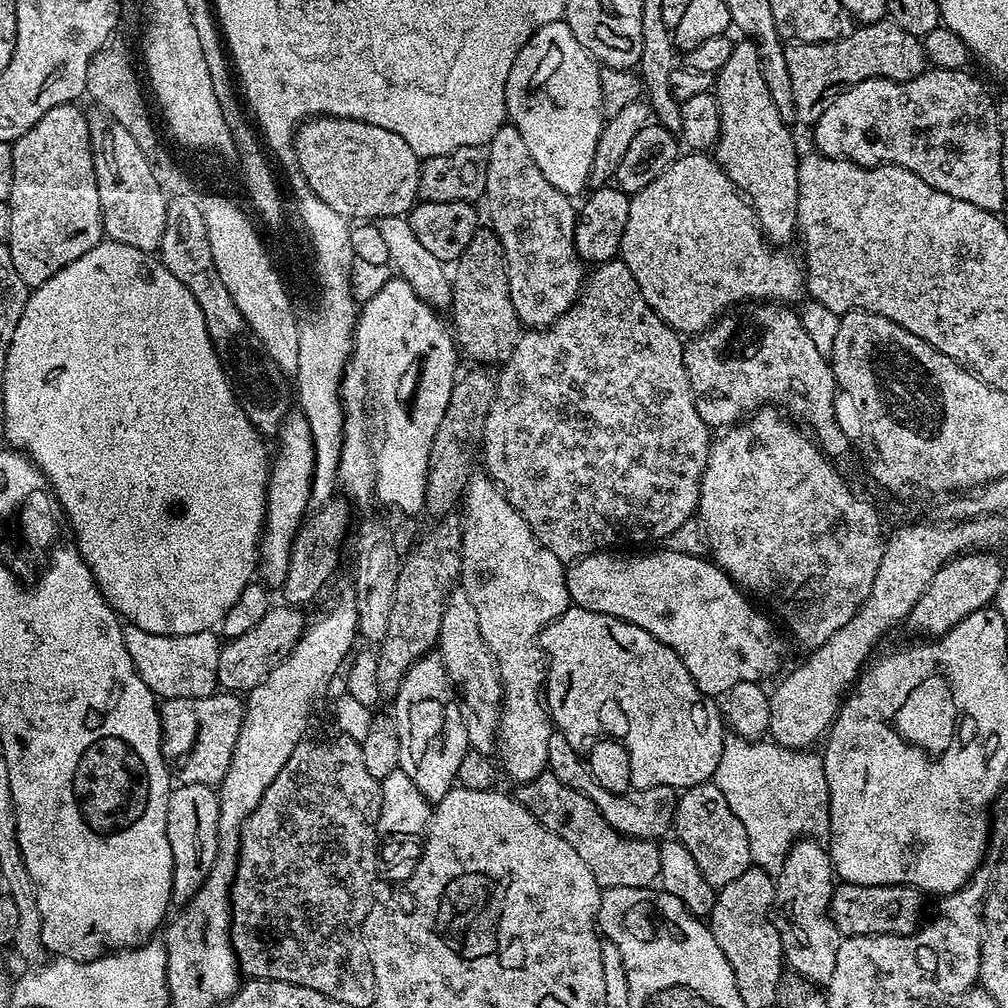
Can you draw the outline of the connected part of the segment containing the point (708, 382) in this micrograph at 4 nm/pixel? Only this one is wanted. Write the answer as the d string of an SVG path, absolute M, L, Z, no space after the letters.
M745 302L705 330L704 333L710 334L710 344L708 340L700 342L704 358L700 362L696 358L696 364L684 364L698 414L709 429L724 430L741 423L746 414L755 412L761 406L779 406L793 421L806 426L807 431L814 434L825 456L844 456L848 452L848 436L836 421L836 376L832 373L829 357L820 353L815 338L804 329L803 322L792 310L789 305L779 302Z

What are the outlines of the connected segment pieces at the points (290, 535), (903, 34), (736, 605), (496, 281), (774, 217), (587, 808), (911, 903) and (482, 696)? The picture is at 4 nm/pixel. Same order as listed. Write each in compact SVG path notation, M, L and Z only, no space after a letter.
M299 410L289 411L280 424L279 440L280 445L274 448L274 455L270 460L264 529L260 533L258 543L259 575L264 575L265 578L263 577L263 579L269 585L276 584L276 586L284 583L292 543L296 537L296 531L299 530L300 525L306 519L312 498L314 438L310 432L308 417Z
M890 18L873 24L860 24L853 27L852 33L842 40L802 44L792 42L784 49L786 67L790 70L790 87L794 90L794 110L796 119L802 125L815 125L826 110L828 99L842 91L853 88L858 82L867 80L916 80L926 70L926 57L921 37L902 30Z
M666 546L657 548L660 548L657 552L648 552L652 550L636 550L633 551L636 552L633 556L619 556L619 551L616 550L605 550L603 552L594 552L591 556L583 556L581 560L575 561L566 572L569 601L575 607L594 610L602 614L610 614L614 618L622 618L626 622L630 622L634 626L642 626L642 630L654 634L654 638L658 638L663 644L670 646L670 650L674 650L674 654L678 654L678 658L682 658L690 678L694 678L698 690L702 690L713 698L718 698L723 692L730 690L730 686L738 686L740 680L755 680L760 682L765 679L763 676L774 675L780 668L780 655L784 652L784 644L778 637L772 636L771 622L751 604L753 601L741 589L737 588L736 583L711 559L705 558L703 555L691 556L690 554L675 552Z
M480 228L469 246L454 262L452 271L452 307L450 324L457 347L473 363L490 366L507 360L522 334L522 325L510 299L509 275L506 274L501 240L490 228Z
M740 38L733 43L726 66L722 66L722 70L716 73L714 95L720 111L720 137L714 145L714 159L723 172L735 182L737 188L746 190L749 197L756 196L756 217L760 222L760 229L769 241L776 246L787 245L784 243L798 232L796 219L800 160L798 155L796 156L796 144L792 141L793 129L785 124L774 107L774 98L770 98L770 90L766 90L766 81L762 78L760 55L751 40Z
M550 771L541 772L535 780L523 781L517 788L520 789L515 789L514 795L518 803L526 806L526 810L530 810L534 814L534 818L538 818L538 822L542 822L542 826L546 826L554 834L566 838L566 842L570 842L570 846L574 846L574 850L578 850L582 862L586 862L586 866L590 866L590 874L594 874L601 889L617 888L618 886L646 888L657 883L660 875L660 845L657 841L636 840L633 836L624 836L606 818L601 817L594 802L590 802L590 798L586 798L586 794L558 782L556 775Z
M837 883L832 889L832 921L834 926L840 931L841 937L846 936L911 936L917 928L921 927L922 919L920 920L920 911L924 908L925 897L922 895L919 888L909 888L906 884L845 884Z
M459 586L453 587L448 593L438 637L438 655L456 689L469 749L491 753L497 747L500 730L500 673L496 671L496 662L492 659L487 642L482 638L482 630L478 630L478 610L474 610L466 590Z

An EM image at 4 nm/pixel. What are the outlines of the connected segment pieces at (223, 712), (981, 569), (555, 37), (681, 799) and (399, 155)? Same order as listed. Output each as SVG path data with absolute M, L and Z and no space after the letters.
M236 694L174 698L160 704L160 747L171 775L179 783L219 786L224 781L242 730L244 705L245 701Z
M995 551L966 552L963 556L955 556L950 562L946 562L930 578L930 586L918 598L918 602L910 610L906 624L916 632L921 632L924 638L939 638L944 636L962 622L970 614L989 607L995 601L998 586L1006 578L1004 564L999 560Z
M559 19L550 22L546 26L542 26L532 35L530 42L526 42L526 46L522 46L522 50L518 50L518 54L514 58L514 66L510 66L510 74L506 78L506 110L508 111L508 120L518 130L518 134L522 134L522 139L526 141L526 147L530 149L530 158L534 158L538 170L542 170L542 178L546 178L546 182L550 182L550 186L554 186L559 192L564 193L569 198L576 198L580 191L583 193L589 187L594 154L598 150L598 142L604 129L606 116L602 111L604 103L602 102L600 69L601 65L586 51L582 46L582 42L578 42L578 38L574 38L570 26L565 24L563 19Z
M714 782L685 788L679 793L674 836L682 842L682 846L686 846L686 850L690 850L694 862L698 862L698 870L702 870L702 878L706 878L706 882L710 882L714 889L724 888L734 882L734 878L746 874L746 870L753 867L746 826L738 822L738 814L730 810L722 790L718 790Z
M314 116L296 130L295 156L300 163L298 170L306 178L310 190L349 222L376 222L382 216L407 216L418 203L422 160L410 150L406 138L394 134L394 130L382 130L382 126L370 126L350 118Z

